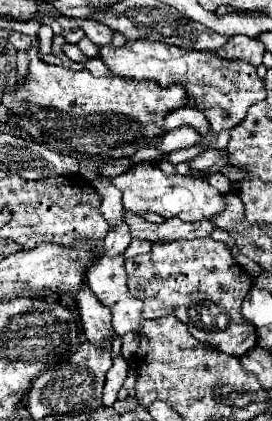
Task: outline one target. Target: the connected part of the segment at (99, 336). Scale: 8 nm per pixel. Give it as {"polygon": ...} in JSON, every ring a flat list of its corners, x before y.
{"polygon":[[82,282,82,286,74,294,74,302,80,316,78,322,82,324,86,338,94,342,94,346,106,346,108,338,114,336,114,330,110,326,110,310,106,310,106,306,102,306,94,298,94,292,86,286,86,282]]}

